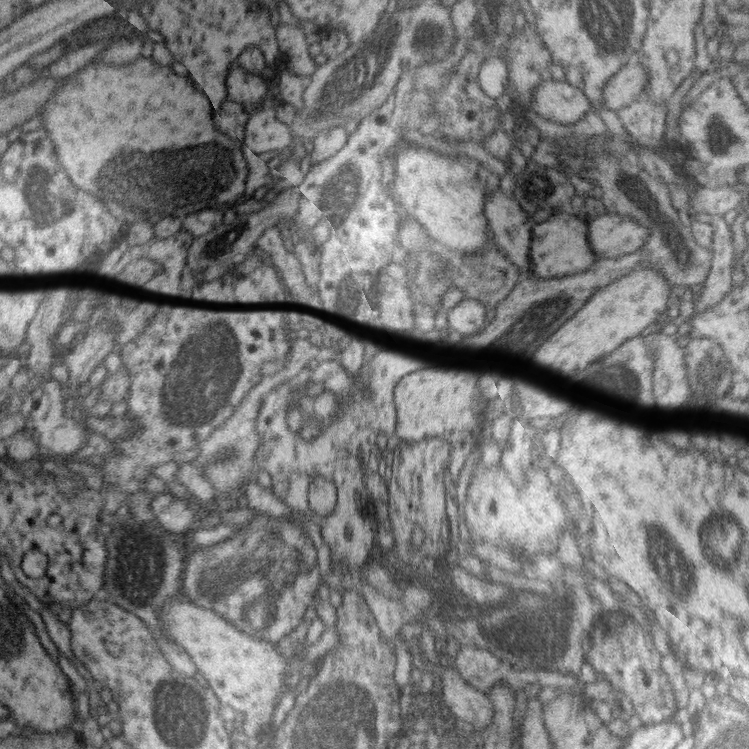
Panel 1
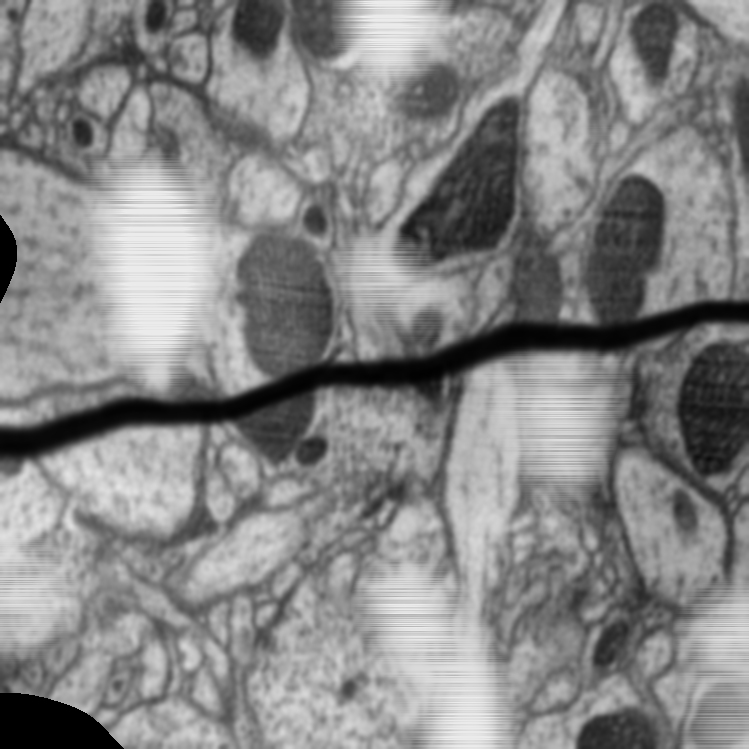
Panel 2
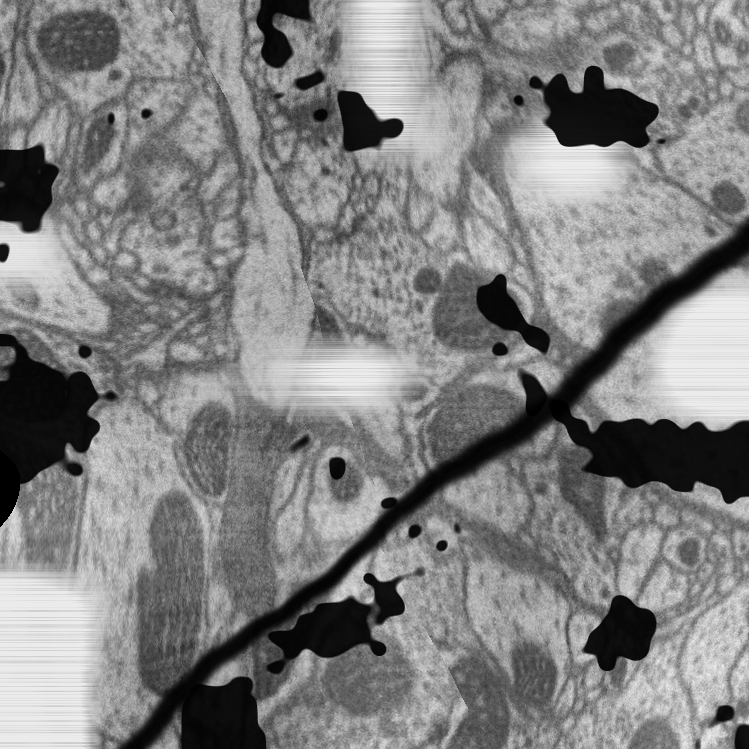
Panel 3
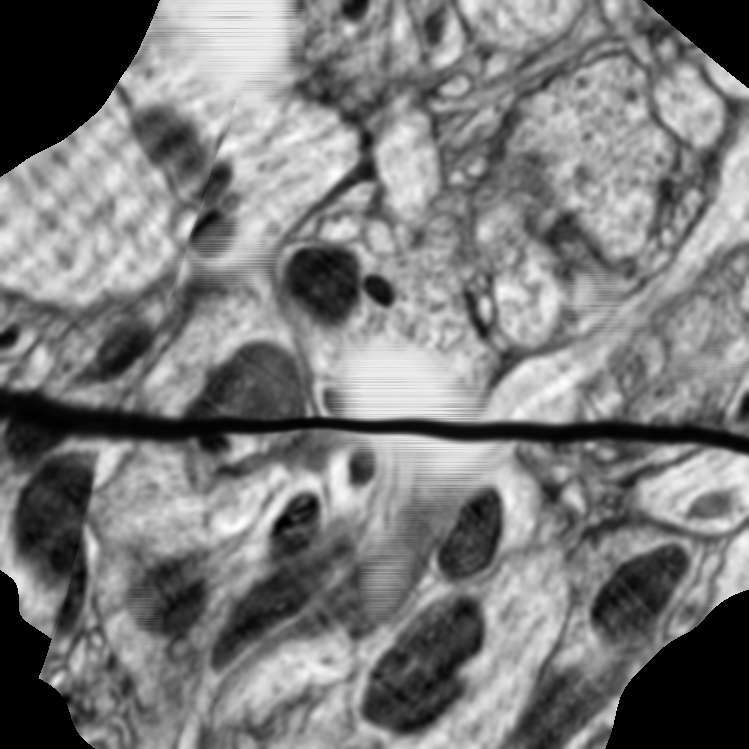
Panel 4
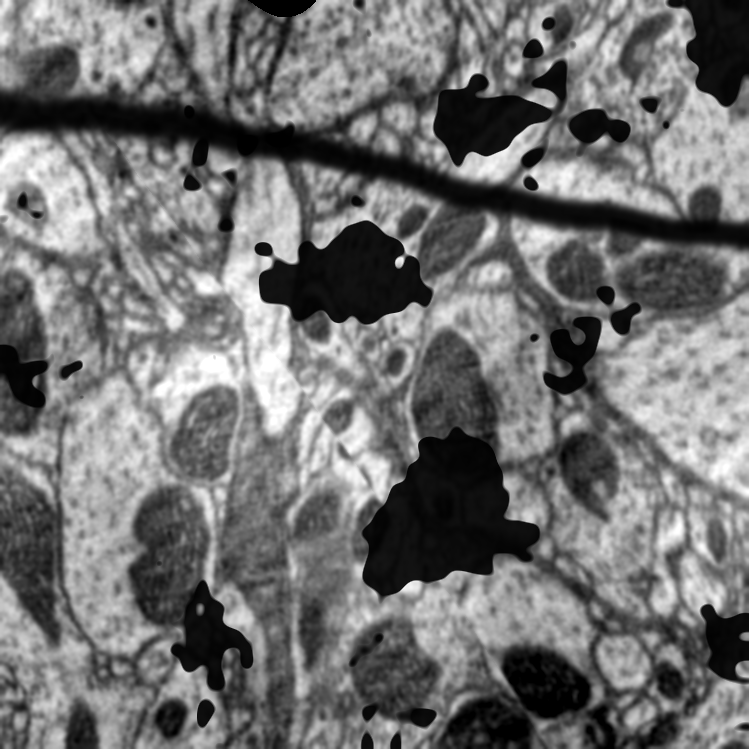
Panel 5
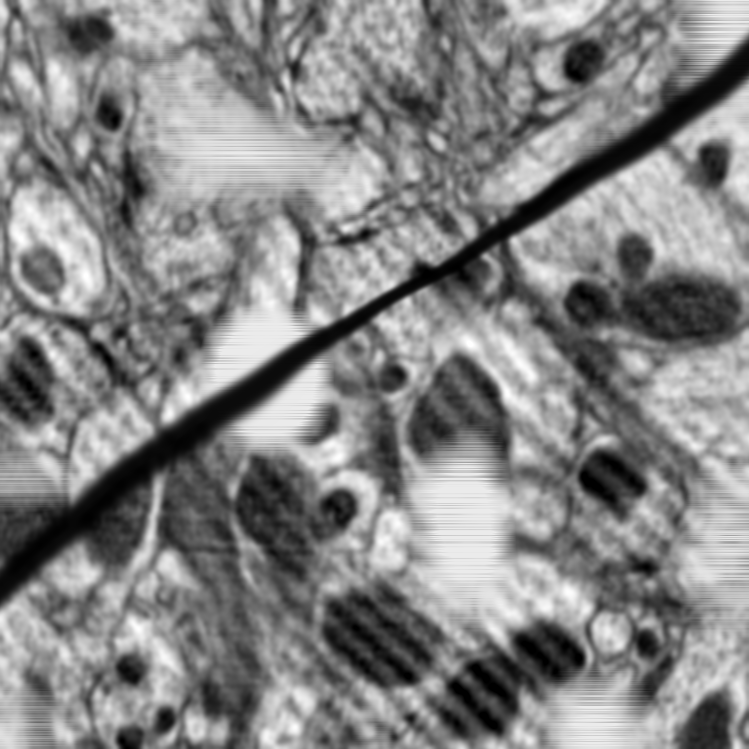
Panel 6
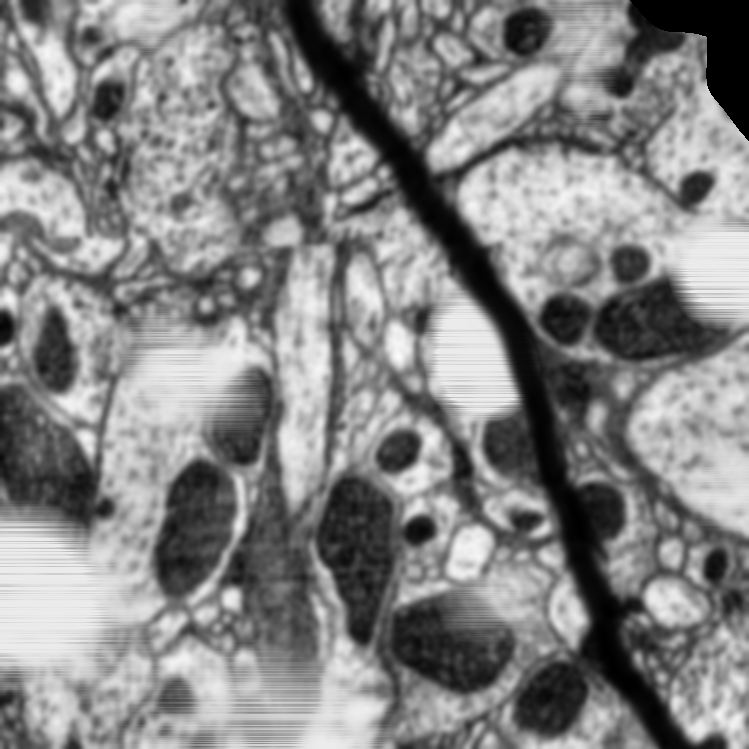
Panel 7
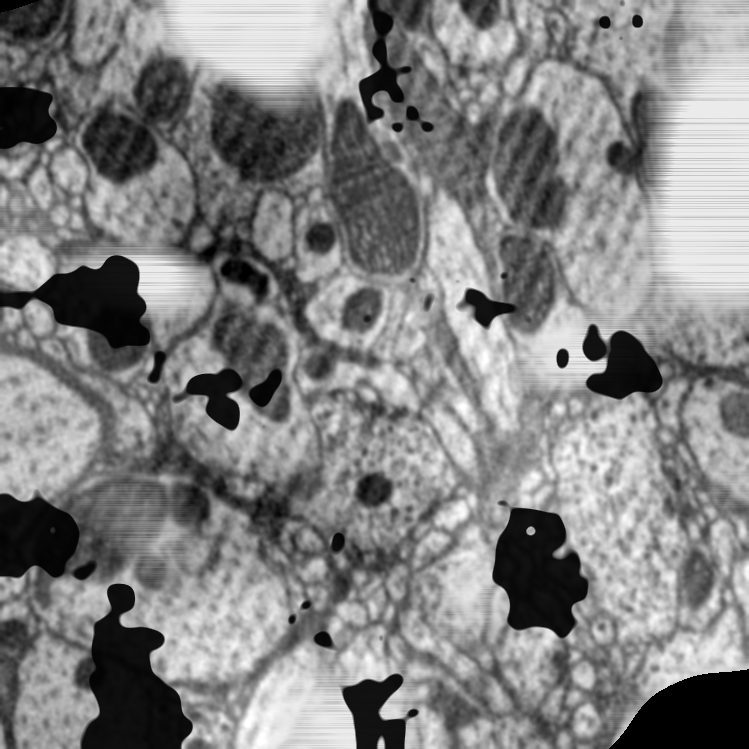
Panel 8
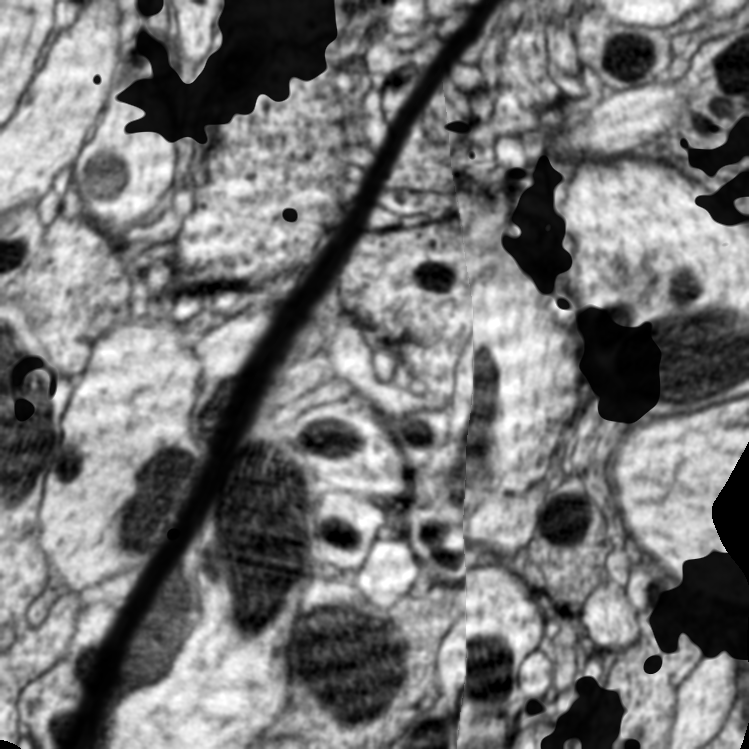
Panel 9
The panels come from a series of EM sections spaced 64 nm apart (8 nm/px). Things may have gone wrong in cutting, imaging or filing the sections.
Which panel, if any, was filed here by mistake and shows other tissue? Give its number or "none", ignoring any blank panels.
1

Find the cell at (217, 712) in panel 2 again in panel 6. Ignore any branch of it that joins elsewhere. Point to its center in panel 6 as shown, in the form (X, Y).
(483, 41)

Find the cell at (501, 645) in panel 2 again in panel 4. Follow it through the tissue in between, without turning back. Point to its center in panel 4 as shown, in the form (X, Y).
(652, 356)

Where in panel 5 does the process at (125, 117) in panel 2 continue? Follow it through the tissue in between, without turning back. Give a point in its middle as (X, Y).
(673, 531)

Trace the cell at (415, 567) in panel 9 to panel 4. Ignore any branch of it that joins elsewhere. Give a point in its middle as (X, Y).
(229, 520)

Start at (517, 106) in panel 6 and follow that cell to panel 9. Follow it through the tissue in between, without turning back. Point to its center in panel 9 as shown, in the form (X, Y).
(561, 46)

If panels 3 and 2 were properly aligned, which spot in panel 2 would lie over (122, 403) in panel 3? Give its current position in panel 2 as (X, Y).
(638, 356)

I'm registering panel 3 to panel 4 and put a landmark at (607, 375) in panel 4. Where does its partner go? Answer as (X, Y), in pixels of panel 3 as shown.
(251, 217)

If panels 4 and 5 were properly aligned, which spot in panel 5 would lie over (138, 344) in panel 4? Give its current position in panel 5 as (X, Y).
(574, 464)

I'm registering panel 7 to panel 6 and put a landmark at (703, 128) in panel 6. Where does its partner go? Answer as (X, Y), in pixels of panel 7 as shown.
(687, 165)

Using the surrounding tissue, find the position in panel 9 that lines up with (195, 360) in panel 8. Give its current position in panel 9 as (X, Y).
(516, 468)

